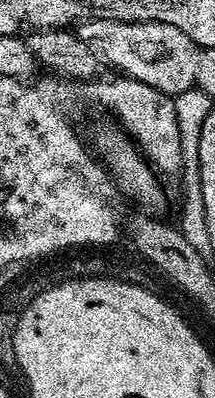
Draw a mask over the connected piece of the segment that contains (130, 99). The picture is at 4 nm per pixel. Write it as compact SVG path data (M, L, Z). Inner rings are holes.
M122 73L114 77L116 79L100 78L98 81L88 82L86 84L88 97L116 115L114 118L118 126L131 136L135 146L142 151L143 158L155 168L156 172L164 176L165 174L178 176L182 172L183 162L181 132L177 130L174 98L153 89L153 85L145 85L145 81L129 79Z

